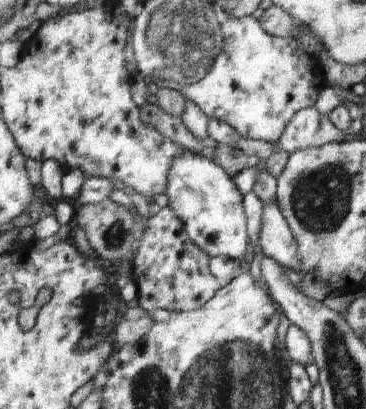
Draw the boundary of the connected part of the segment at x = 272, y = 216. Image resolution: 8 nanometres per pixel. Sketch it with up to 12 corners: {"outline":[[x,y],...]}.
{"outline":[[276,201],[263,203],[258,244],[299,269],[296,241]]}

